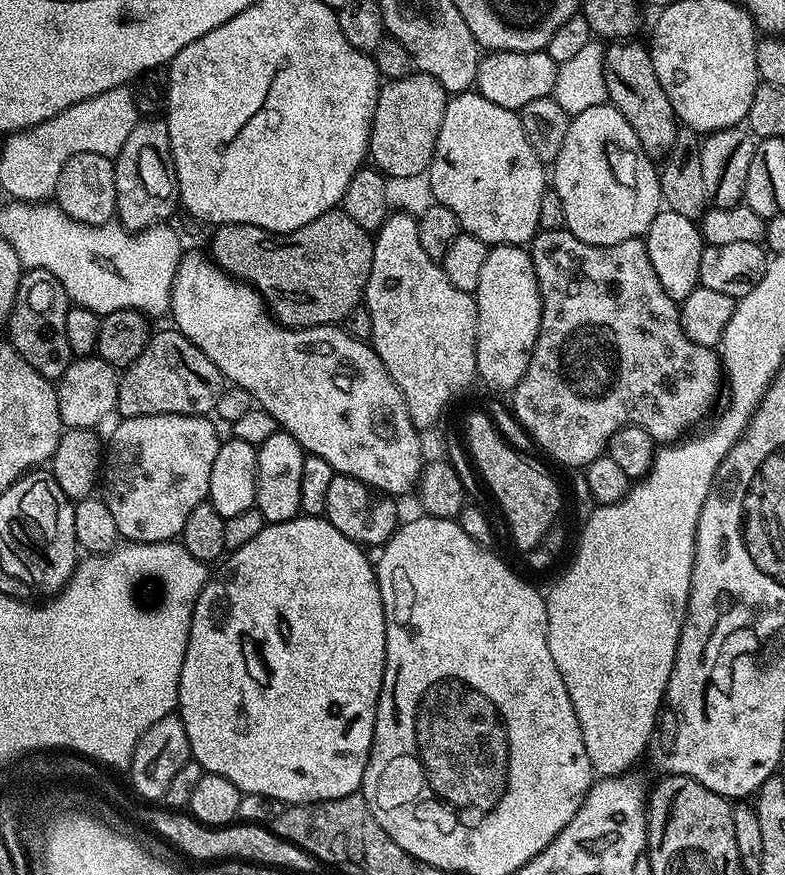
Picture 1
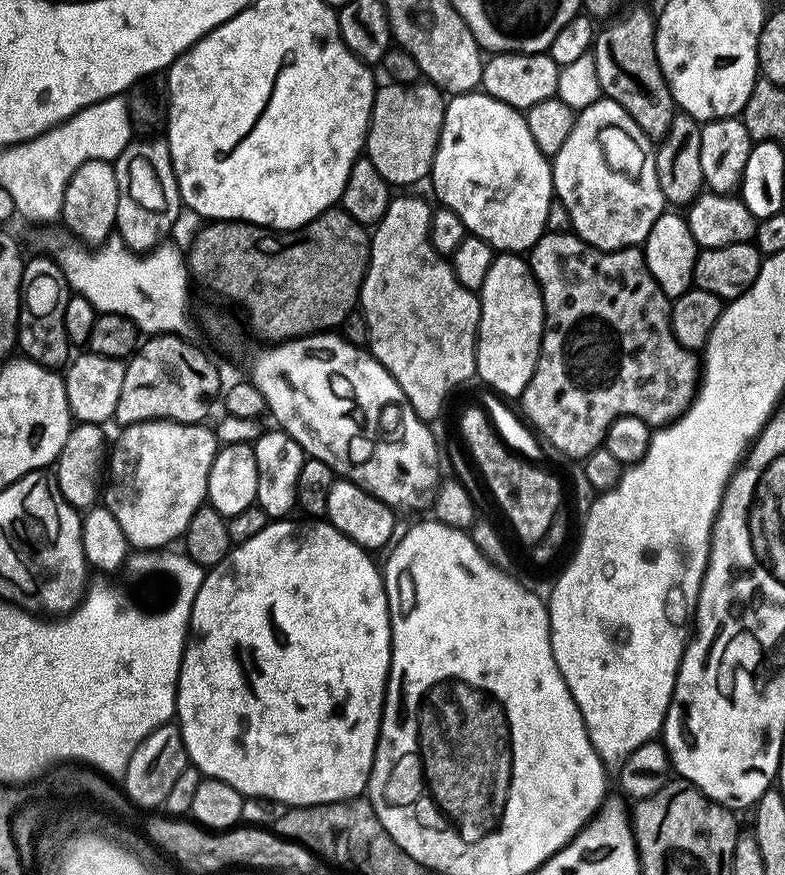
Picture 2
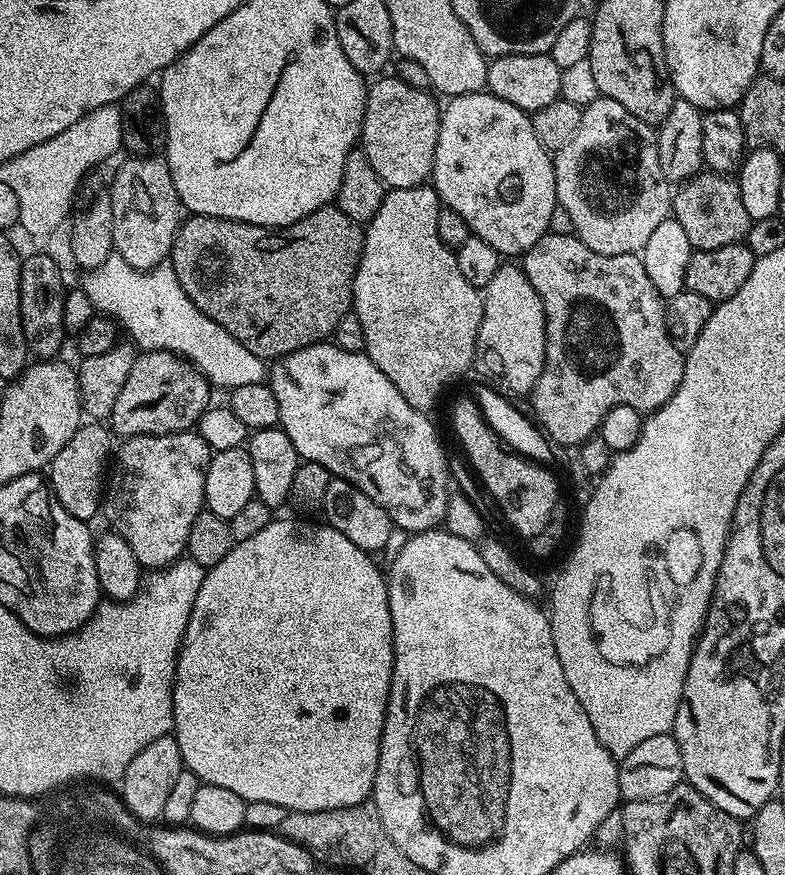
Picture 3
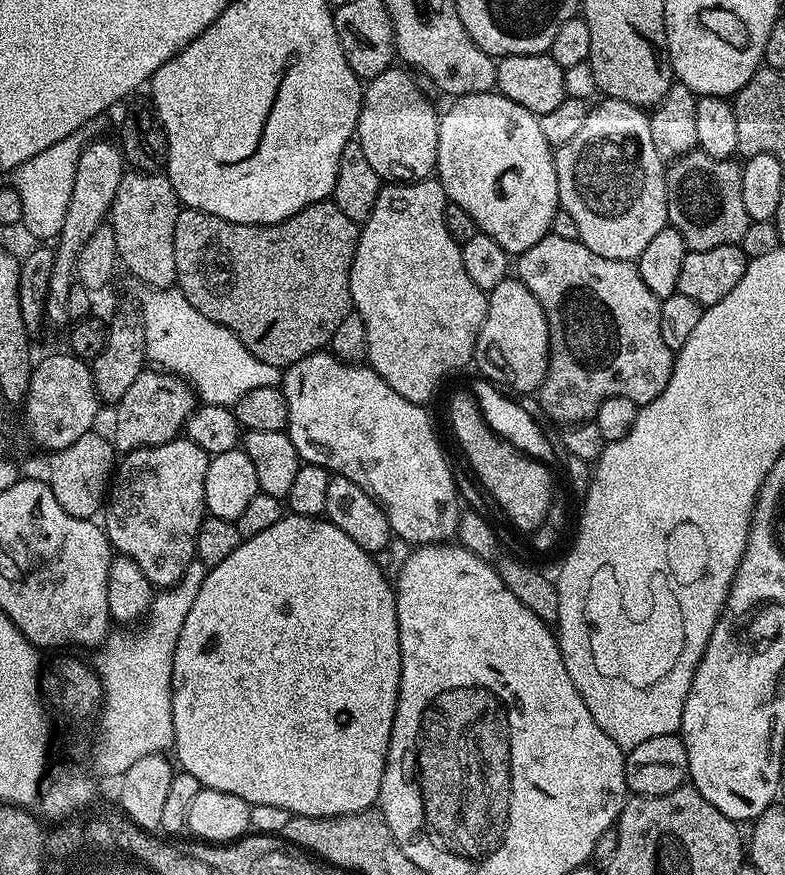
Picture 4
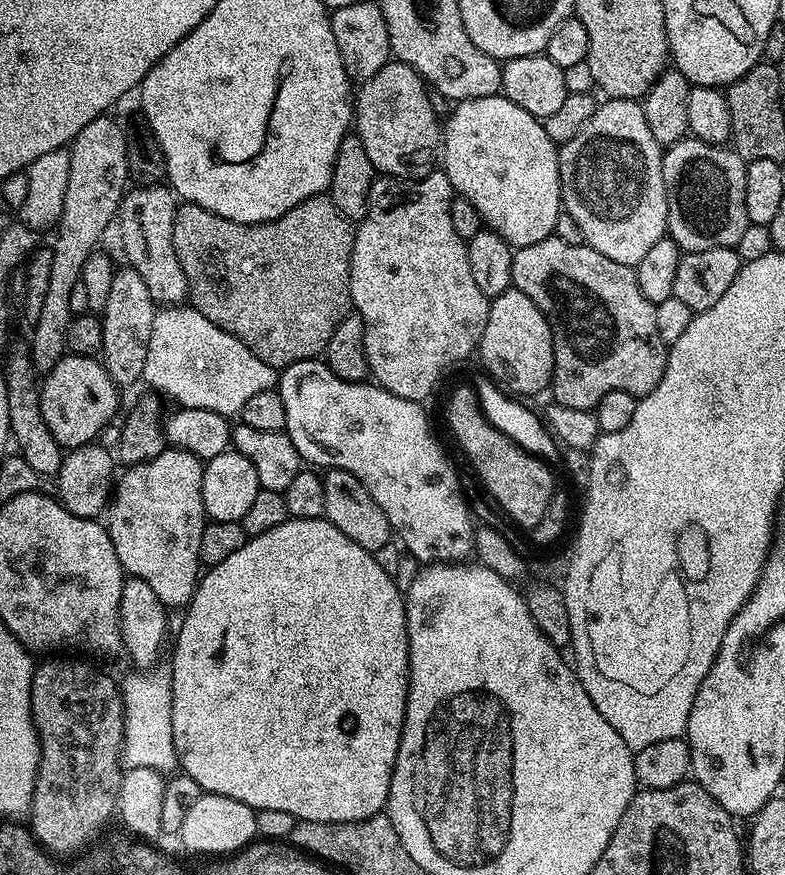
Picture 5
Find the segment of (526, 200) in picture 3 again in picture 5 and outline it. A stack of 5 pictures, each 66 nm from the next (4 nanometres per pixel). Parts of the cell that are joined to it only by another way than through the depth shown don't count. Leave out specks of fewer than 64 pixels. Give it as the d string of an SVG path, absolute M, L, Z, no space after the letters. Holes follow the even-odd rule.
M493 94L486 98L462 100L451 109L451 113L442 128L442 170L448 175L453 193L459 194L465 200L469 200L474 206L474 210L478 210L478 214L483 218L485 225L491 228L493 232L497 232L507 244L512 245L513 249L534 246L534 242L542 242L545 238L555 233L558 214L562 210L560 198L560 153L558 146L548 137L541 121L530 114L526 114L526 110L522 110L522 106L514 106L514 102L510 102L504 95Z

